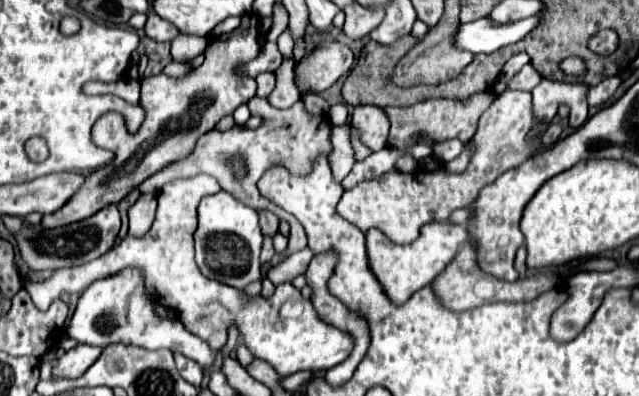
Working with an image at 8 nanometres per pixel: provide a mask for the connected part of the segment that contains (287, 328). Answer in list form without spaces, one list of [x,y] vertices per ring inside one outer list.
[[[195,176],[193,180],[177,180],[165,184],[165,188],[161,188],[157,196],[157,216],[145,236],[125,236],[101,260],[55,270],[49,280],[27,282],[25,290],[31,294],[35,306],[39,310],[45,310],[57,298],[83,294],[95,280],[115,276],[125,268],[137,268],[143,274],[145,292],[151,296],[151,300],[171,308],[181,324],[195,336],[203,338],[215,352],[227,342],[229,324],[233,320],[239,320],[239,334],[245,346],[255,358],[269,362],[281,376],[289,376],[299,370],[329,370],[341,364],[353,350],[353,336],[321,320],[311,300],[305,300],[301,296],[301,290],[295,288],[291,282],[279,284],[271,298],[243,302],[241,290],[229,288],[227,284],[209,280],[201,274],[193,256],[197,206],[203,196],[215,194],[219,190],[221,186],[211,176]]]

